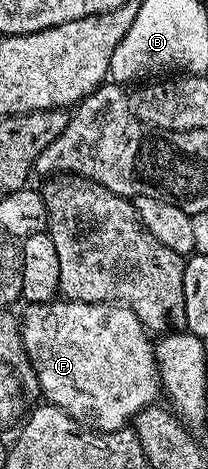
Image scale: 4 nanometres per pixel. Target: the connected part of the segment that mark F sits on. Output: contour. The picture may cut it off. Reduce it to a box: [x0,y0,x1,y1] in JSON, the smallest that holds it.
[20,298,162,432]

